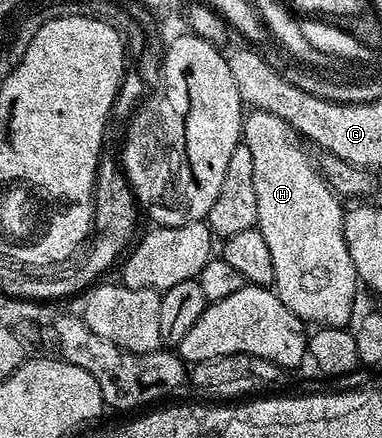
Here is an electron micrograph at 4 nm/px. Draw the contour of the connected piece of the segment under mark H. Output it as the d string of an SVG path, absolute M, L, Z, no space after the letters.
M247 111L242 121L242 140L252 150L257 230L264 234L264 242L268 242L272 253L273 291L304 322L328 328L347 327L360 281L344 240L343 201L322 175L319 165L315 161L313 164L309 154L298 145L299 137L288 122L268 112Z

